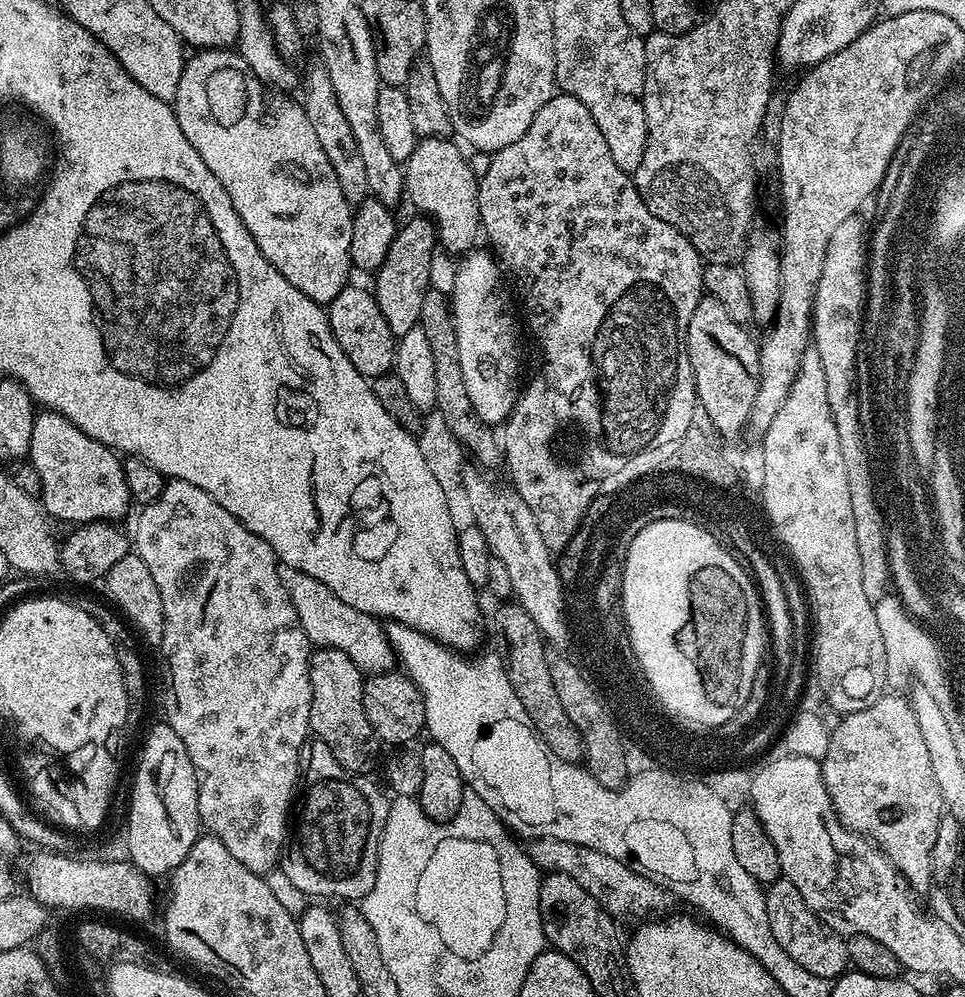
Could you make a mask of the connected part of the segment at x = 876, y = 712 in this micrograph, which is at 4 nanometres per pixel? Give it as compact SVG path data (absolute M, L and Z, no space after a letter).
M885 694L878 698L878 702L874 702L874 706L866 706L866 710L858 710L857 712L849 712L841 715L840 720L831 729L828 737L828 749L824 755L820 769L824 775L824 785L830 794L830 802L836 811L836 817L843 822L844 827L856 832L860 836L867 836L872 843L879 846L880 851L886 853L890 858L892 865L899 870L900 875L904 878L904 883L908 885L913 893L921 894L928 887L933 887L932 866L930 864L930 850L934 850L934 838L938 834L938 822L941 816L945 815L946 809L944 800L939 790L938 782L935 780L934 770L931 769L931 762L926 744L922 740L922 730L918 730L918 718L914 718L912 713L912 705L907 699L904 700L900 696L891 696Z

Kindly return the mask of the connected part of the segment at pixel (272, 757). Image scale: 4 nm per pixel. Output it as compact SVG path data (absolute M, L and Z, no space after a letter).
M169 479L162 494L158 494L154 502L143 505L139 511L136 536L134 532L134 552L142 558L142 562L146 562L146 567L154 578L154 586L158 586L158 594L162 594L164 633L158 652L164 659L164 676L168 679L168 685L164 688L164 712L168 715L165 716L166 723L174 730L174 734L178 734L178 738L182 738L182 746L186 746L186 754L190 754L190 762L196 768L200 781L200 823L211 835L218 838L218 842L222 842L222 846L226 846L226 850L230 850L230 854L234 854L234 858L238 858L238 862L242 862L242 866L246 866L246 870L267 874L279 865L290 836L288 811L292 808L292 791L295 788L297 791L298 781L302 776L302 753L310 736L308 723L312 687L308 662L312 659L313 645L308 643L306 630L302 630L302 622L298 622L298 610L294 610L294 602L290 602L290 594L282 578L278 578L278 561L272 547L258 538L258 534L250 531L242 521L234 518L230 510L218 506L218 502L214 502L214 498L206 494L206 490L198 490L198 486L185 480Z

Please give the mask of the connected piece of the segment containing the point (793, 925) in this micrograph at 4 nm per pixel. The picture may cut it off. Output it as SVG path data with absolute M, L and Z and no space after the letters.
M775 880L766 888L766 910L770 914L770 930L774 930L774 938L778 938L782 950L798 962L798 966L806 966L810 974L818 974L818 978L835 981L849 971L847 944L845 937L833 928L828 928L815 914L802 902L802 894L789 880Z

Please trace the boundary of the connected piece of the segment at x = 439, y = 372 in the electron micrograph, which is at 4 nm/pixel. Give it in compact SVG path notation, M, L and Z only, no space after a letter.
M430 290L422 298L422 314L418 327L422 334L426 334L432 357L434 357L434 383L436 391L435 411L440 412L449 426L450 432L460 443L463 451L473 456L475 463L481 469L501 467L502 452L498 447L498 436L496 436L489 425L484 424L476 417L470 406L470 394L466 394L466 382L462 378L462 361L458 359L458 334L452 321L452 310L450 300L436 290Z

